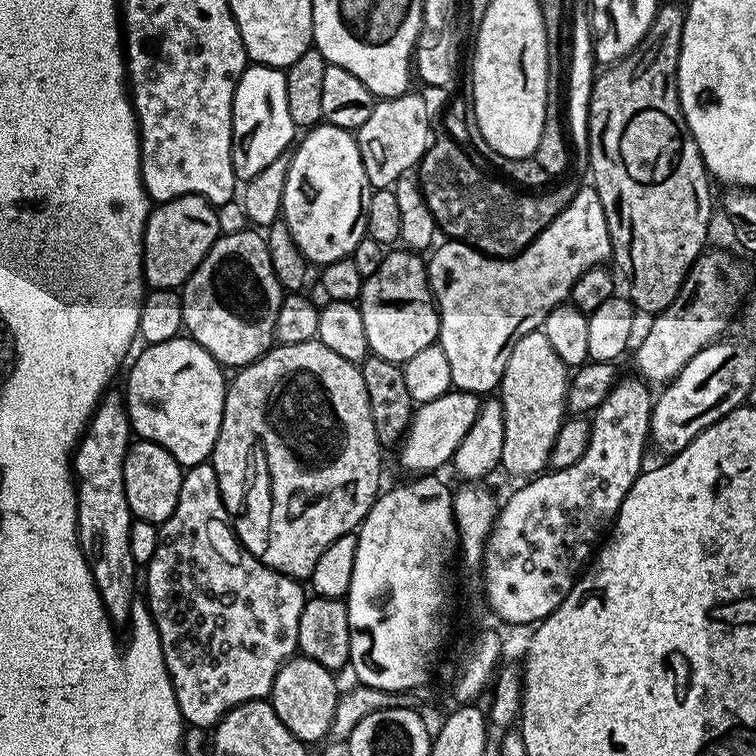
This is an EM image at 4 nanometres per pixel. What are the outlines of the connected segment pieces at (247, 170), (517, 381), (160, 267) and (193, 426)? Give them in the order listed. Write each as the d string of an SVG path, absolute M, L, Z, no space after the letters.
M252 64L245 68L236 83L232 103L232 165L237 181L247 182L265 166L270 166L274 158L285 155L293 147L296 135L296 123L290 118L290 110L286 106L284 72L267 68L265 64Z
M542 330L526 333L511 348L498 389L498 399L504 411L500 459L503 471L508 471L512 476L532 478L548 468L554 438L566 419L569 379L568 365L551 349Z
M179 196L167 200L165 204L156 204L149 211L146 230L144 231L144 283L149 289L183 289L186 281L192 277L192 271L206 258L208 251L220 239L222 233L218 226L218 214L210 201L200 196Z
M181 334L172 340L147 345L145 352L131 361L126 391L126 411L132 431L141 440L149 440L162 446L185 469L205 463L214 450L218 430L222 426L226 379L224 368L198 341Z

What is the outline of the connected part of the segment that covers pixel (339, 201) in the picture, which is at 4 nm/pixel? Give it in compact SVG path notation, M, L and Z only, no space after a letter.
M321 122L315 128L305 131L303 136L291 153L290 170L286 174L286 190L282 194L282 223L290 230L304 257L313 265L323 266L351 257L360 239L366 235L366 210L370 206L374 189L366 178L356 137L349 129Z

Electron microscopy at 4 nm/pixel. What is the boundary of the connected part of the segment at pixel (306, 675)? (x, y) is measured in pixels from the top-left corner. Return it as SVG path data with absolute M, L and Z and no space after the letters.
M299 654L293 655L276 672L270 697L274 714L278 714L278 718L282 718L282 726L286 726L286 730L306 746L313 746L331 733L335 708L341 696L335 688L333 673L333 669L318 666L318 662Z

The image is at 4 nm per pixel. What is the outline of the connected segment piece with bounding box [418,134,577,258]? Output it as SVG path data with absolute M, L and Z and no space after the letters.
M440 134L429 143L426 154L418 165L418 187L426 198L426 206L430 206L430 214L434 214L434 222L441 233L445 232L448 240L458 240L461 244L468 244L485 256L493 258L511 258L519 256L528 245L532 244L558 218L562 209L576 196L577 185L560 184L553 192L549 190L521 190L495 176L489 176L470 158L459 144L455 144L452 137Z

